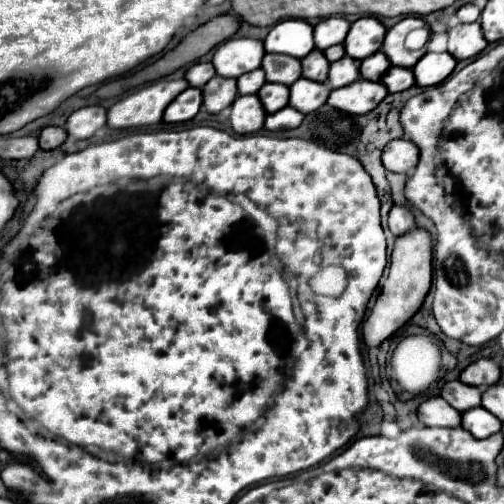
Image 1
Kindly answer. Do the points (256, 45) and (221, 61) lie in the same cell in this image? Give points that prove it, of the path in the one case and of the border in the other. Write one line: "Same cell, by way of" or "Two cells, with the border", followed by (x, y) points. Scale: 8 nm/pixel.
Same cell, by way of (238, 49)

